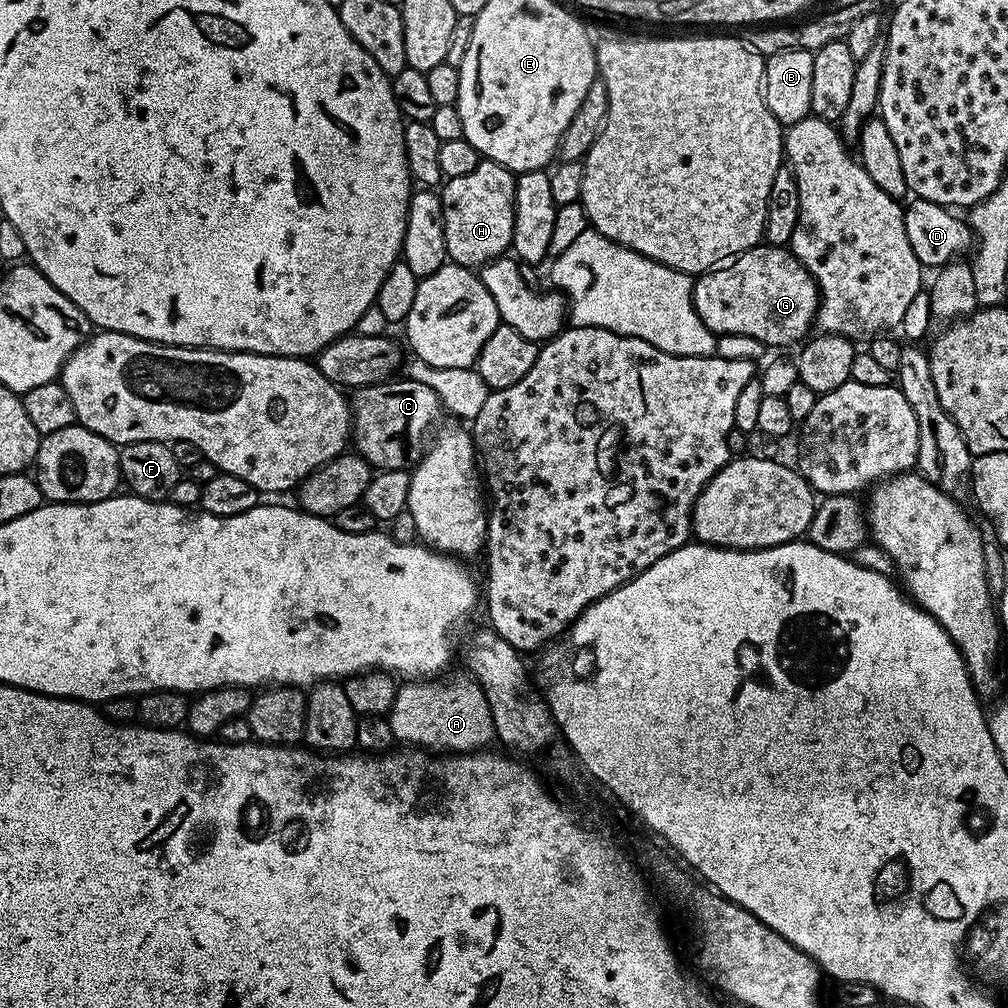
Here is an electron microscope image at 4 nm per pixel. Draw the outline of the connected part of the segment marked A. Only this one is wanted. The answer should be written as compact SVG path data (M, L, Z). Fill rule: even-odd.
M468 678L448 680L445 684L436 683L440 682L404 682L397 687L392 708L386 717L396 741L433 754L459 754L487 749L491 745L488 743L496 740L496 727L490 714L488 699L480 685Z

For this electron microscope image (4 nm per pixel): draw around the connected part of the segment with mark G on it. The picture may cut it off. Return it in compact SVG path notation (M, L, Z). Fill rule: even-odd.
M757 246L731 262L703 273L693 283L692 301L698 310L698 318L702 318L712 332L720 336L742 335L756 339L769 349L784 348L787 344L799 345L809 335L808 327L821 307L816 280L808 273L808 268L802 266L800 259L784 246Z

